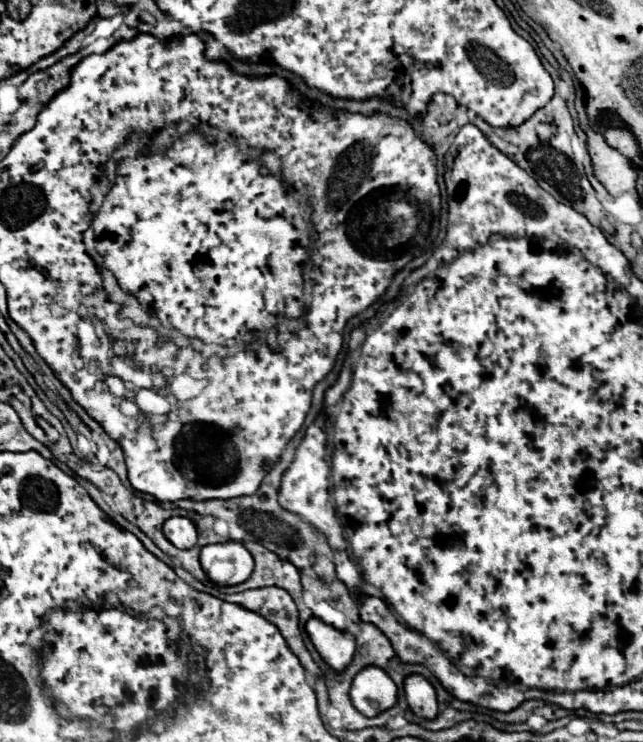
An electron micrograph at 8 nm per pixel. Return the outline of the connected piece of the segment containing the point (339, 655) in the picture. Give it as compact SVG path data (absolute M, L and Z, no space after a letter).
M311 617L305 625L317 653L323 657L323 661L333 667L335 671L345 671L355 655L355 641L335 627L323 623L317 617Z

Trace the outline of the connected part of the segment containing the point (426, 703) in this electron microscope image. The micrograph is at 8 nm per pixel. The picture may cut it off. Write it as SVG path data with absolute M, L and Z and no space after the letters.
M409 675L405 679L405 697L409 709L421 719L435 719L439 715L435 689L421 675Z

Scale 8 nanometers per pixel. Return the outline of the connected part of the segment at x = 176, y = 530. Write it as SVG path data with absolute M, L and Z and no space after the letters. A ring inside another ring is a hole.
M187 517L167 519L163 525L163 533L177 549L191 549L197 543L197 529Z

